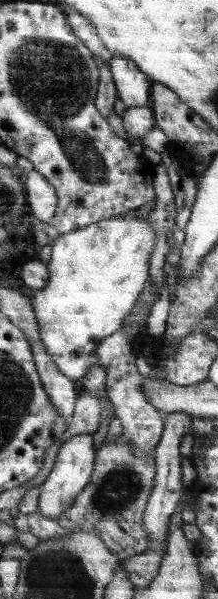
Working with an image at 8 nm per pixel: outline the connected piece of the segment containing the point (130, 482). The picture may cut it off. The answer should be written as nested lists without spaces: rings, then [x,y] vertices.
[[[124,433],[115,439],[105,438],[97,449],[91,481],[67,509],[65,522],[100,536],[120,562],[146,551],[151,539],[144,527],[144,518],[154,492],[156,474],[155,453],[137,456],[131,439]]]

